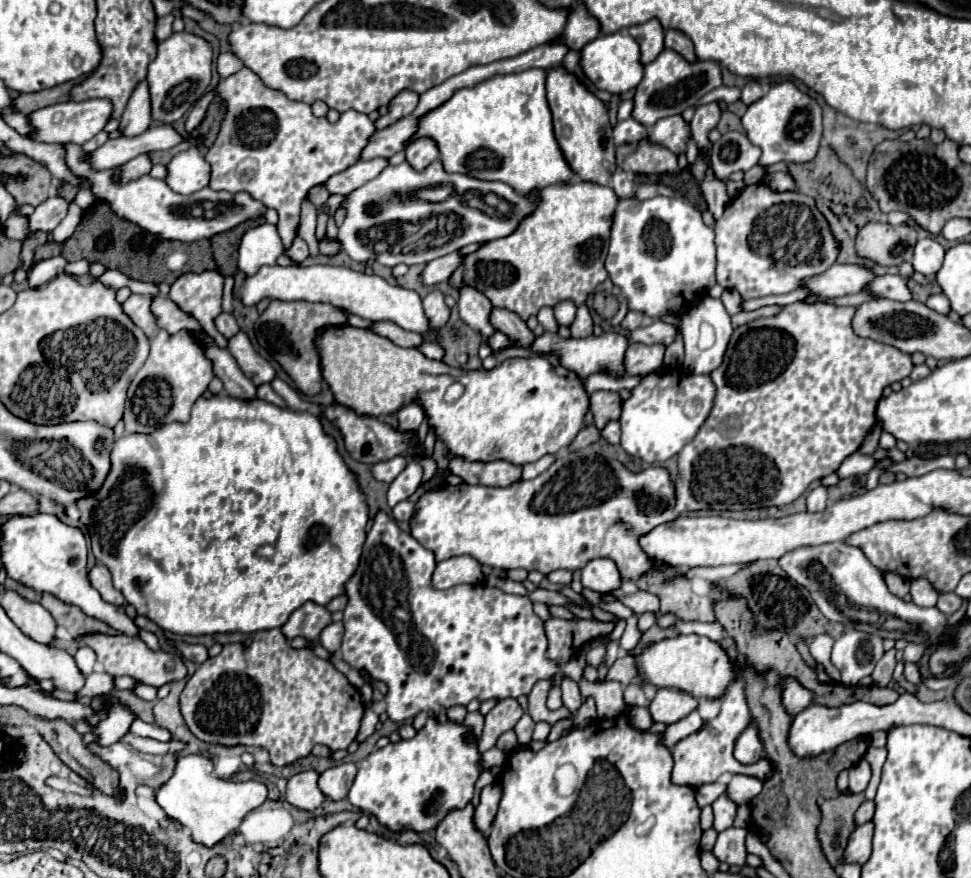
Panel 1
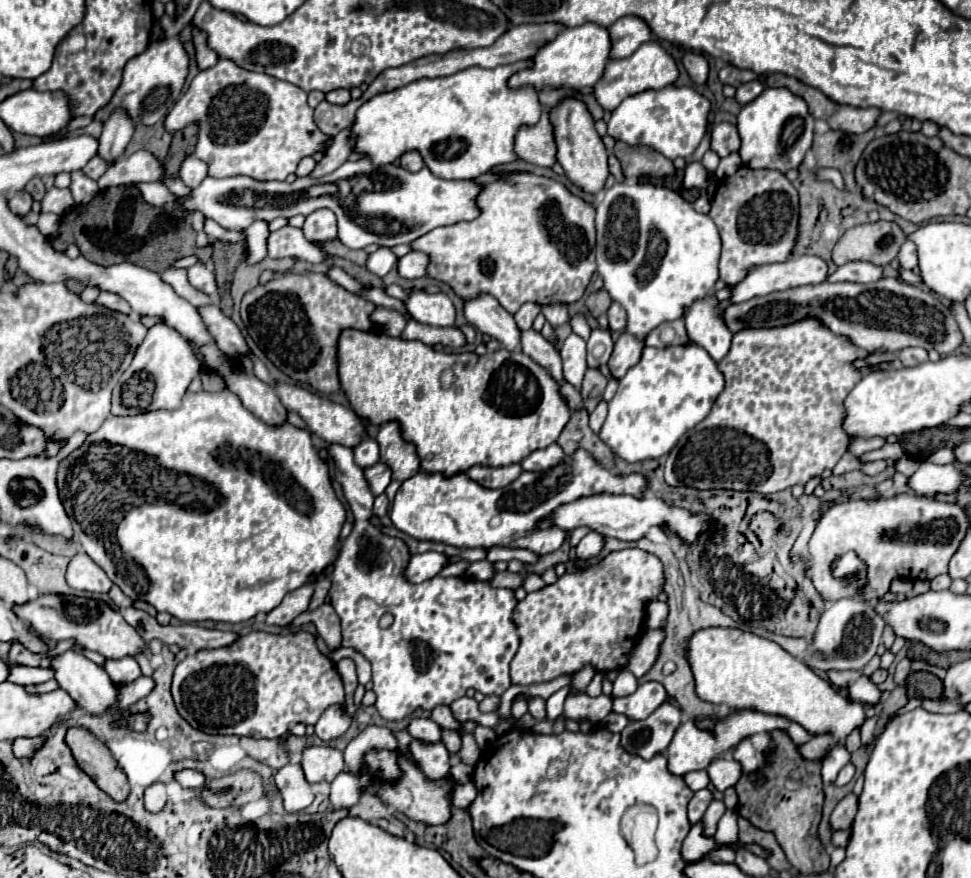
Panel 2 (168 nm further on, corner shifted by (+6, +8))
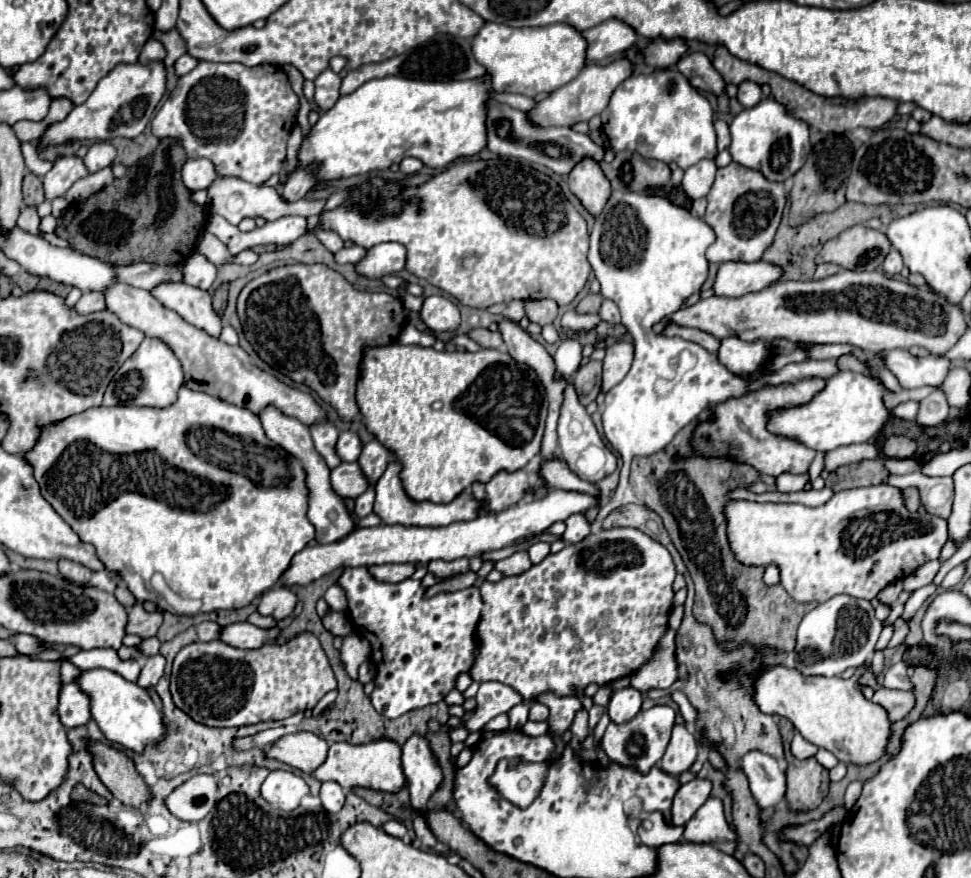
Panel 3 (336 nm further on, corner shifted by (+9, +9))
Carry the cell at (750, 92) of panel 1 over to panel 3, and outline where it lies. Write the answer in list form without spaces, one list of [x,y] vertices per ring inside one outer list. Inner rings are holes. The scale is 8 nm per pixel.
[[[745,81],[739,85],[737,99],[743,107],[755,107],[761,101],[761,87],[753,81]]]

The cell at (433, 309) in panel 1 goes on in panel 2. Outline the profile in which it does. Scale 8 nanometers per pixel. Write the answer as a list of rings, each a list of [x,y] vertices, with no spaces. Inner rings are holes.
[[[396,284],[386,288],[388,294],[394,298],[400,298],[408,310],[408,314],[422,324],[428,326],[454,326],[454,306],[452,300],[444,294],[428,294],[424,290],[414,290],[414,292],[404,292]]]

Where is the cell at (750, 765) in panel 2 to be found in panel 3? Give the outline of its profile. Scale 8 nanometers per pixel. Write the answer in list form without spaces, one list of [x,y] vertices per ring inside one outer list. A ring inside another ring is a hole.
[[[751,751],[741,759],[741,767],[757,805],[761,809],[777,807],[785,797],[785,773],[779,769],[777,761],[765,753]]]

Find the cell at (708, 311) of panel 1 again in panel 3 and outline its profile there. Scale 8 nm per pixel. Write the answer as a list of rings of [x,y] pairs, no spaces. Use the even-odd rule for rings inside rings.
[[[727,337],[721,341],[721,349],[717,353],[719,361],[735,375],[749,377],[757,369],[761,369],[763,361],[771,355],[771,343],[763,339],[743,341],[739,337]]]

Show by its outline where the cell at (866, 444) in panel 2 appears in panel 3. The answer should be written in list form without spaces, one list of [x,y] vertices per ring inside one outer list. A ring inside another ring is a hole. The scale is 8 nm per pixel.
[[[817,452],[816,457],[814,458],[808,470],[811,481],[819,477],[821,474],[821,471],[824,470],[824,458],[825,458],[824,452]]]

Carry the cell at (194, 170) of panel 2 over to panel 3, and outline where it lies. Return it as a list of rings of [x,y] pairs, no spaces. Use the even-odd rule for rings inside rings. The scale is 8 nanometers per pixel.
[[[189,159],[183,165],[183,183],[191,191],[209,189],[215,177],[219,177],[219,173],[215,171],[215,165],[211,165],[209,159]]]

